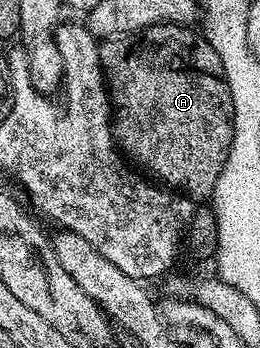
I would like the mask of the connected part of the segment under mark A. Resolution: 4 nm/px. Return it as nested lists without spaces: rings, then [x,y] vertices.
[[[164,22],[148,30],[100,41],[99,63],[107,92],[111,95],[113,133],[118,149],[136,167],[144,166],[148,170],[146,173],[164,187],[192,200],[207,200],[215,193],[221,168],[225,168],[233,144],[235,113],[231,89],[223,75],[221,56],[217,56],[200,31],[198,34],[191,29],[195,28]]]

